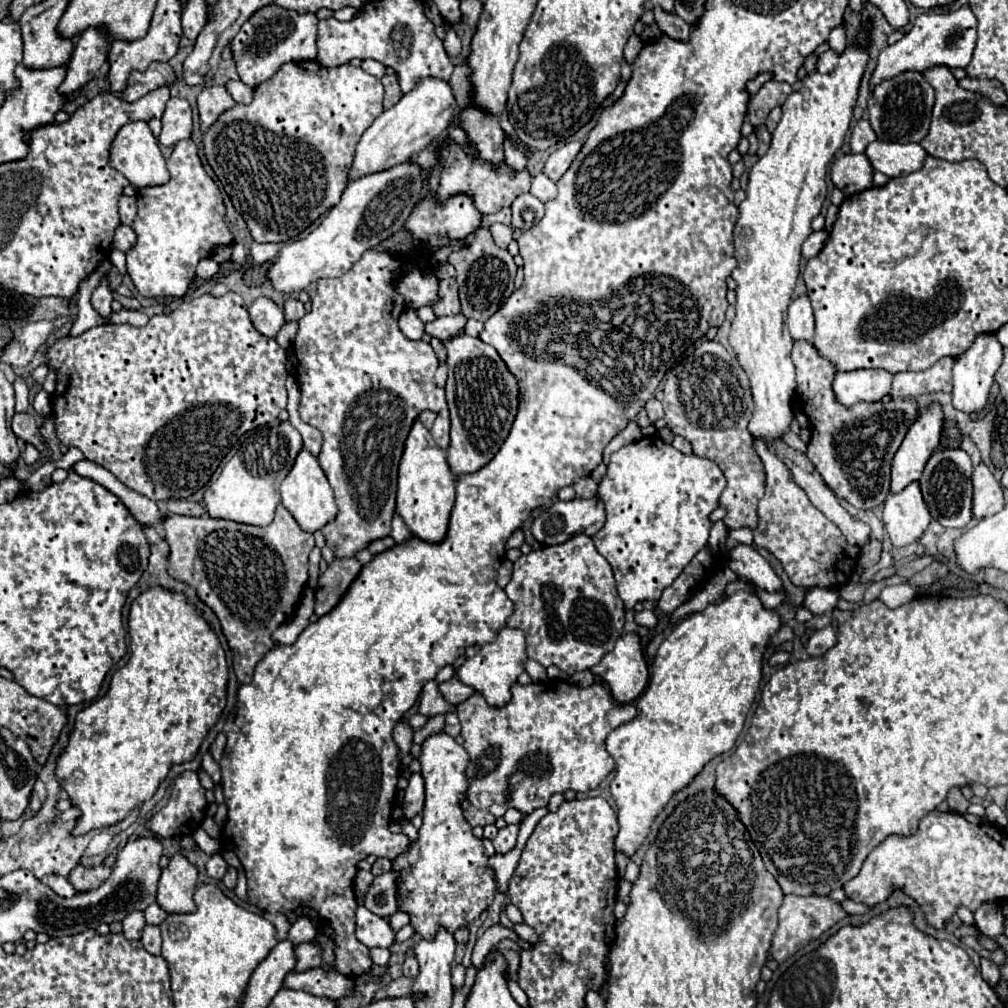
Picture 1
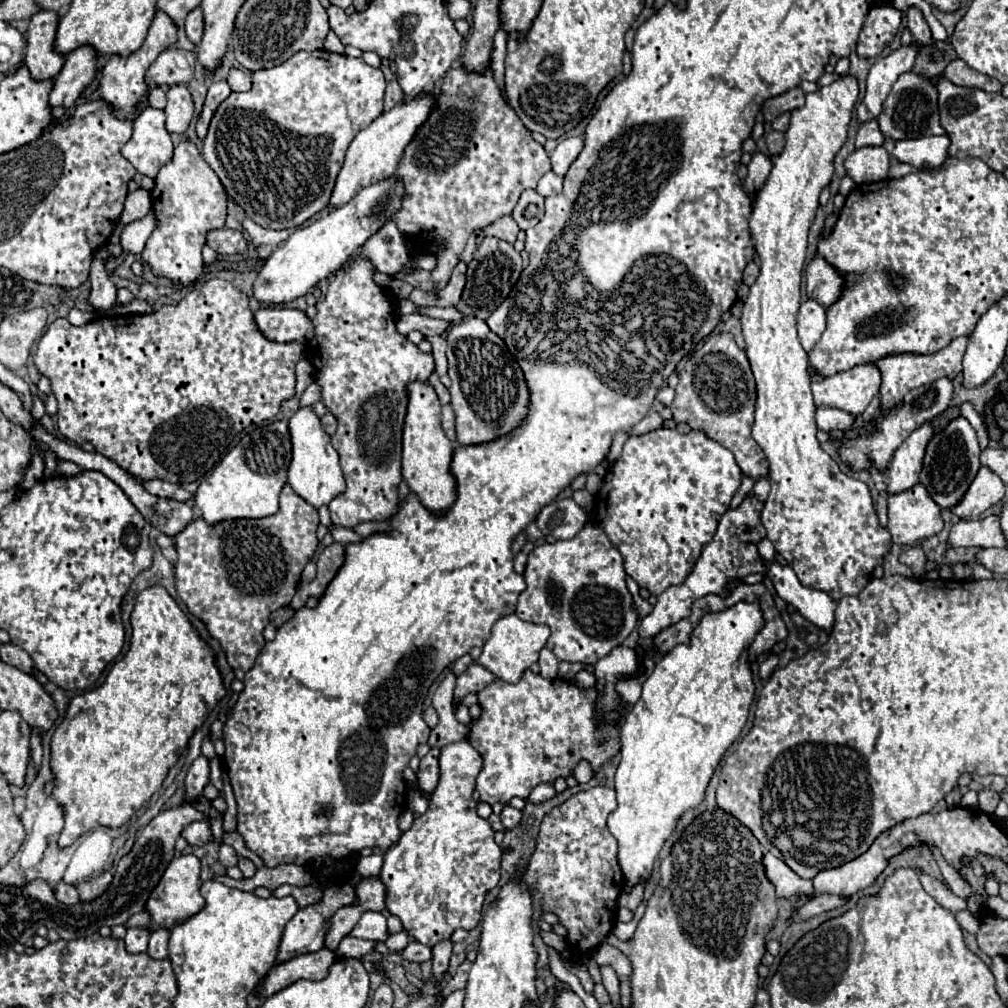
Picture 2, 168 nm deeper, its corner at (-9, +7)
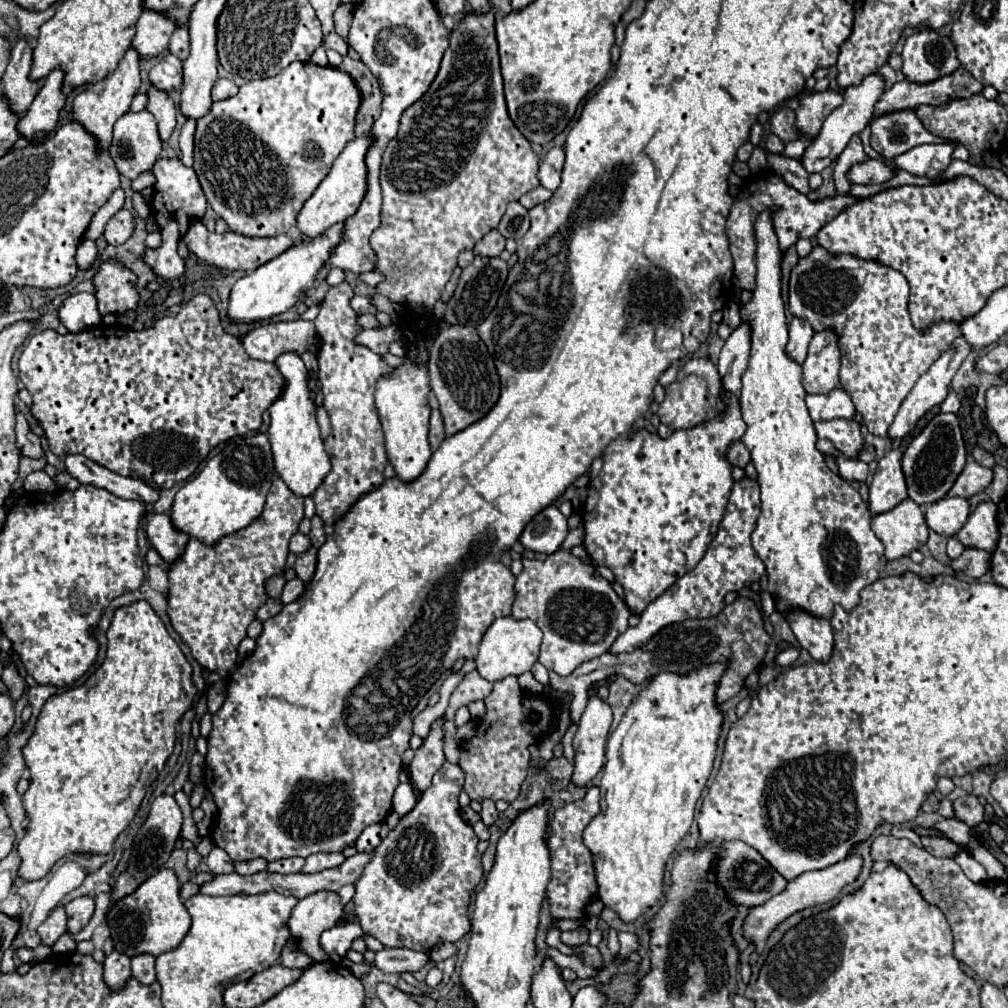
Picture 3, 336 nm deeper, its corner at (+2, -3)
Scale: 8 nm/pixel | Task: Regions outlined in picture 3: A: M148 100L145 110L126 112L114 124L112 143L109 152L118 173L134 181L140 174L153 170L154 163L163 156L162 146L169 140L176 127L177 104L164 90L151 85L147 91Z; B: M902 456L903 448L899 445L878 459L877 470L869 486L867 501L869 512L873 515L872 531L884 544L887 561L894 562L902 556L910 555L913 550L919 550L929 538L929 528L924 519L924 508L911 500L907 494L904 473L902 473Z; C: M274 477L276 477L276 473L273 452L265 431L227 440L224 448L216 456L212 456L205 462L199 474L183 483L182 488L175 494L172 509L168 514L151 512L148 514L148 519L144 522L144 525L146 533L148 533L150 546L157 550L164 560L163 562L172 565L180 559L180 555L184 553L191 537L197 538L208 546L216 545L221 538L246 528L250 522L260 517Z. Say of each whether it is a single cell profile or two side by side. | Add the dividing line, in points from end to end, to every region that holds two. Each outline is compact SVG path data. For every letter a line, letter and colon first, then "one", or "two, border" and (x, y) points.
A: two, border (145, 110), (147, 109), (153, 115), (158, 136), (164, 142)
B: two, border (908, 497), (886, 511), (873, 515)
C: two, border (168, 514), (169, 520), (178, 530), (191, 536)

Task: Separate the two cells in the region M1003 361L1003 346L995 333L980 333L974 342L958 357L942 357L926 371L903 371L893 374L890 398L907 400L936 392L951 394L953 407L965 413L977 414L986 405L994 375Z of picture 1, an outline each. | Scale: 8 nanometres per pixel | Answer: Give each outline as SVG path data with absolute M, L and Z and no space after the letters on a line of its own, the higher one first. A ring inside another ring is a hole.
M980 333L974 338L974 342L962 355L954 358L952 368L952 392L953 407L965 411L965 413L977 414L986 405L990 395L994 375L1003 361L1003 346L998 341L995 333Z
M942 357L926 371L903 371L893 374L890 398L907 400L936 392L951 394L953 357Z

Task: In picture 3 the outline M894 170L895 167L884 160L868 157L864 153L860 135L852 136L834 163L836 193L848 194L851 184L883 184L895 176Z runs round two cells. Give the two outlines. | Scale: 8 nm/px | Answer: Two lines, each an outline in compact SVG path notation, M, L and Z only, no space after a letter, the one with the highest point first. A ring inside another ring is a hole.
M860 135L852 136L834 163L833 179L836 185L836 193L848 194L850 192L851 182L847 178L850 168L868 158L868 155L864 153Z
M872 158L860 162L850 168L847 178L851 184L883 184L891 180L894 175L895 167L888 165L885 161Z

